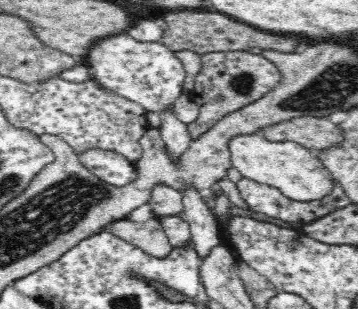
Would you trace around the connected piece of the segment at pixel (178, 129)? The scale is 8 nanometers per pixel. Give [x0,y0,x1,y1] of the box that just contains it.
[159,109,193,161]

